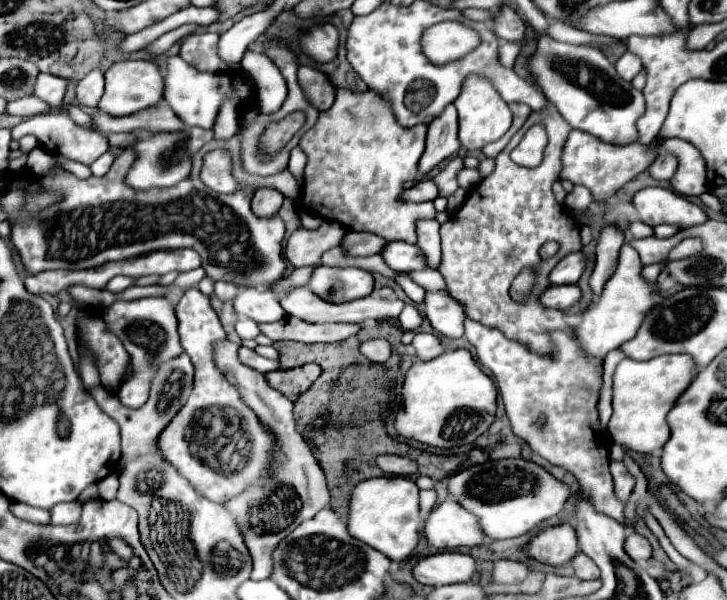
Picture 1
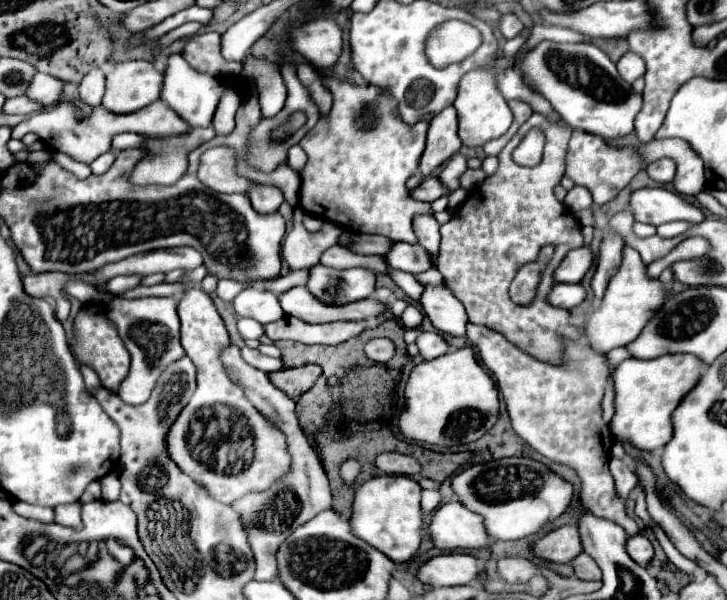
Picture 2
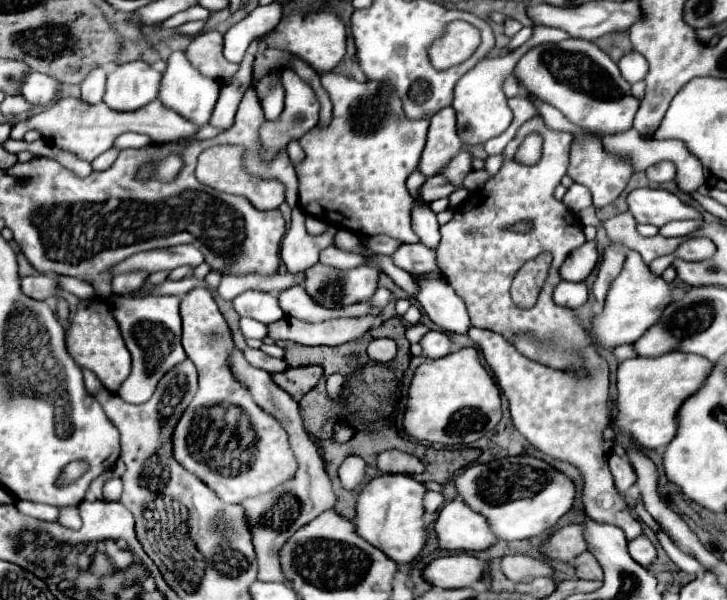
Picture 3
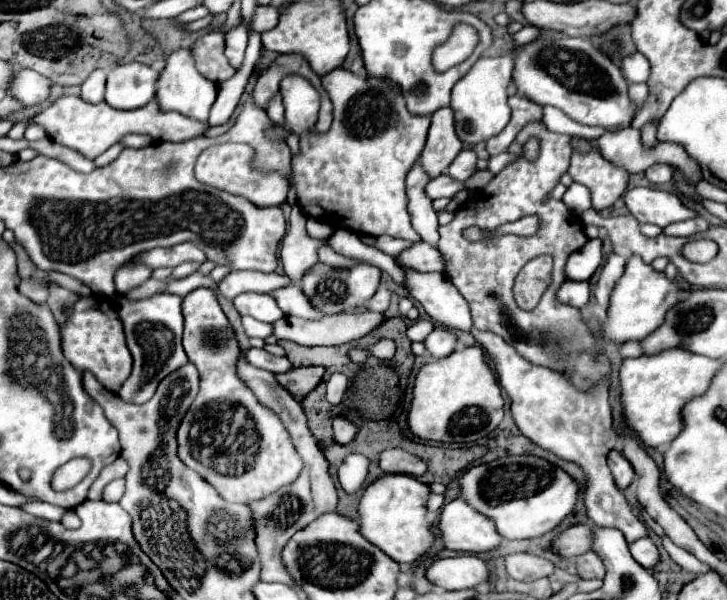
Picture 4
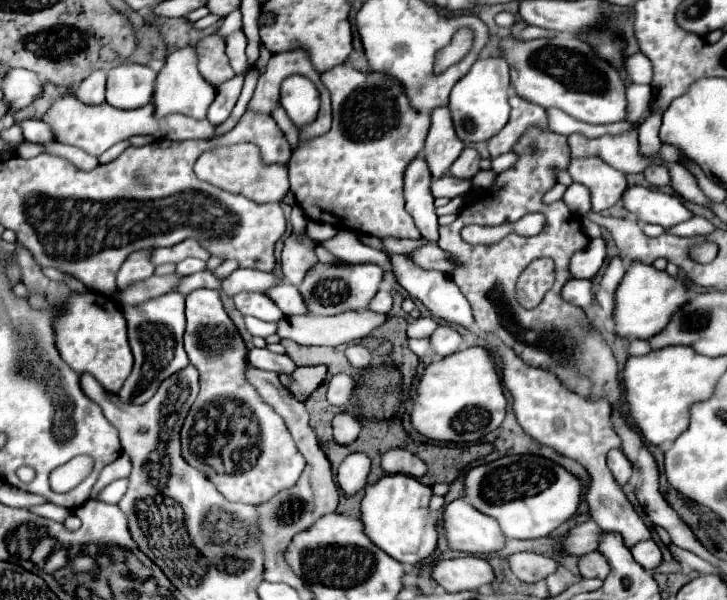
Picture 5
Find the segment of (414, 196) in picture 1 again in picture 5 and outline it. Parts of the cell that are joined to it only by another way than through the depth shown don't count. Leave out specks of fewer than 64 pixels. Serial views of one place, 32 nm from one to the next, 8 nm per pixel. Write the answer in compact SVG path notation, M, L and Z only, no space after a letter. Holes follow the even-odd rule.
M444 176L436 182L432 182L432 194L436 198L444 196L444 198L456 198L462 194L468 194L472 190L472 182L470 180L456 180L454 176Z

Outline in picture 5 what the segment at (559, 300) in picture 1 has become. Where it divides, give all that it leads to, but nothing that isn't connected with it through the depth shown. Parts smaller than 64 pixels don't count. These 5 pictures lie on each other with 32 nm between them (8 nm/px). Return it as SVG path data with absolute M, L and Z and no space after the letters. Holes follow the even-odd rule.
M570 280L566 286L564 286L564 292L562 292L562 298L566 298L568 302L580 306L580 308L586 308L592 304L592 280Z

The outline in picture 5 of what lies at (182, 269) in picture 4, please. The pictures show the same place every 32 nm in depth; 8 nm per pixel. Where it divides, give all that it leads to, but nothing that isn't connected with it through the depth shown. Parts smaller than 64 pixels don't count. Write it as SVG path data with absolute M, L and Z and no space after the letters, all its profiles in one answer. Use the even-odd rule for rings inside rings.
M186 258L182 262L176 264L176 274L182 274L182 276L188 276L188 274L194 274L194 272L200 272L206 268L206 262L204 260L198 260L198 258Z

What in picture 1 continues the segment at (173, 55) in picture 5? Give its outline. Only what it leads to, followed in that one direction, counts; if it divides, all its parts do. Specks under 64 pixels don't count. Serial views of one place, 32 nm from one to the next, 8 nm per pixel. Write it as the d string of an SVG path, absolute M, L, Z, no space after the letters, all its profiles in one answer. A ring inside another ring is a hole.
M178 54L168 58L168 74L164 80L164 100L176 112L176 116L180 116L180 120L184 124L200 126L200 128L212 128L222 102L228 96L236 98L238 104L252 96L252 84L242 72L234 72L234 74L198 72L188 62L184 62Z

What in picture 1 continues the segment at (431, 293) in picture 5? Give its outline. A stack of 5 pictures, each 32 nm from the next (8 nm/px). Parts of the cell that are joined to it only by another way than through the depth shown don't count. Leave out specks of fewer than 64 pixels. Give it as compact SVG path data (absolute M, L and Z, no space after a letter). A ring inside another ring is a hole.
M426 292L424 312L440 336L464 336L464 308L448 292Z

